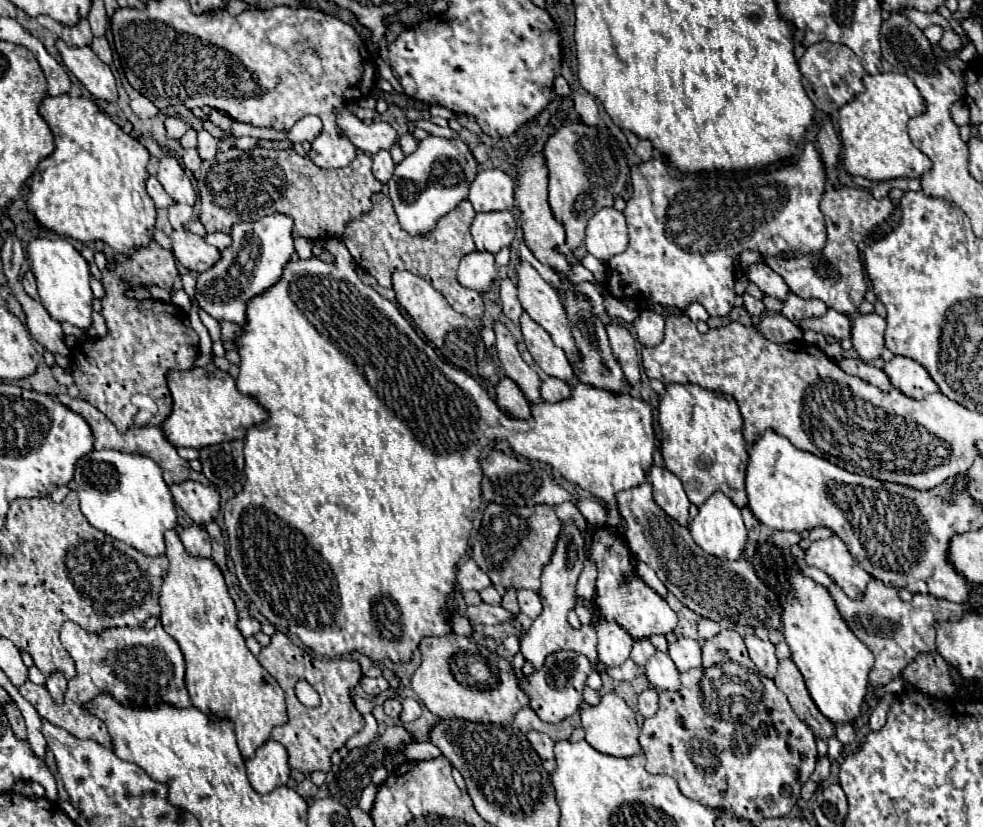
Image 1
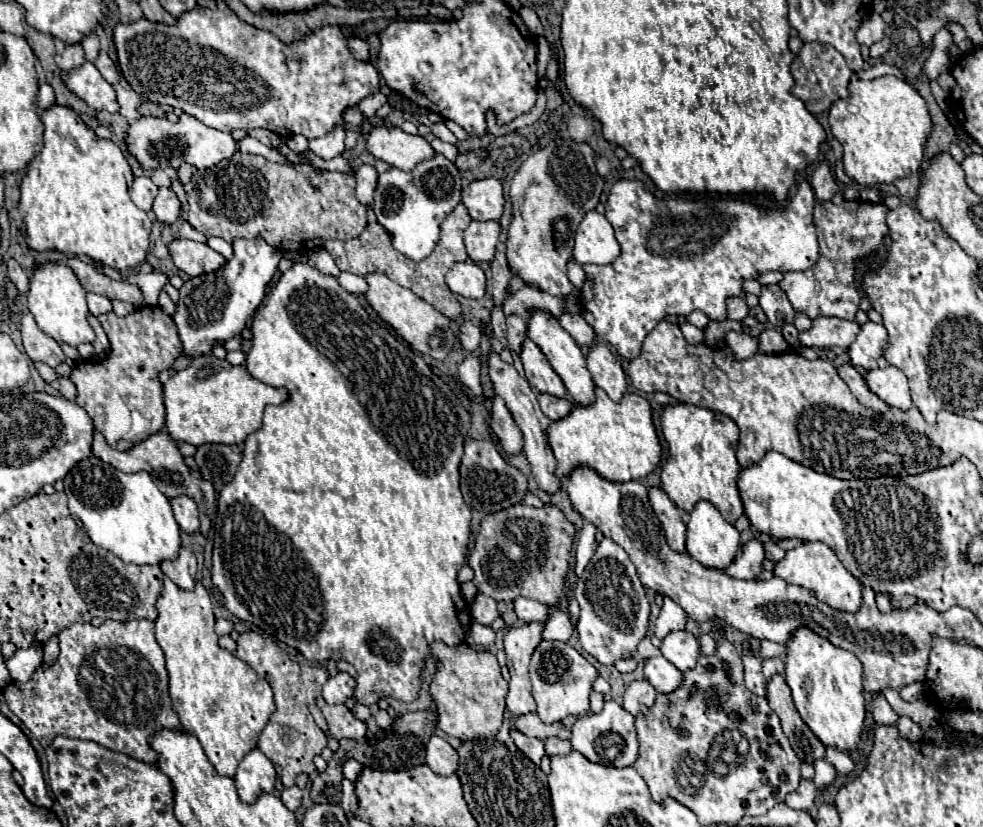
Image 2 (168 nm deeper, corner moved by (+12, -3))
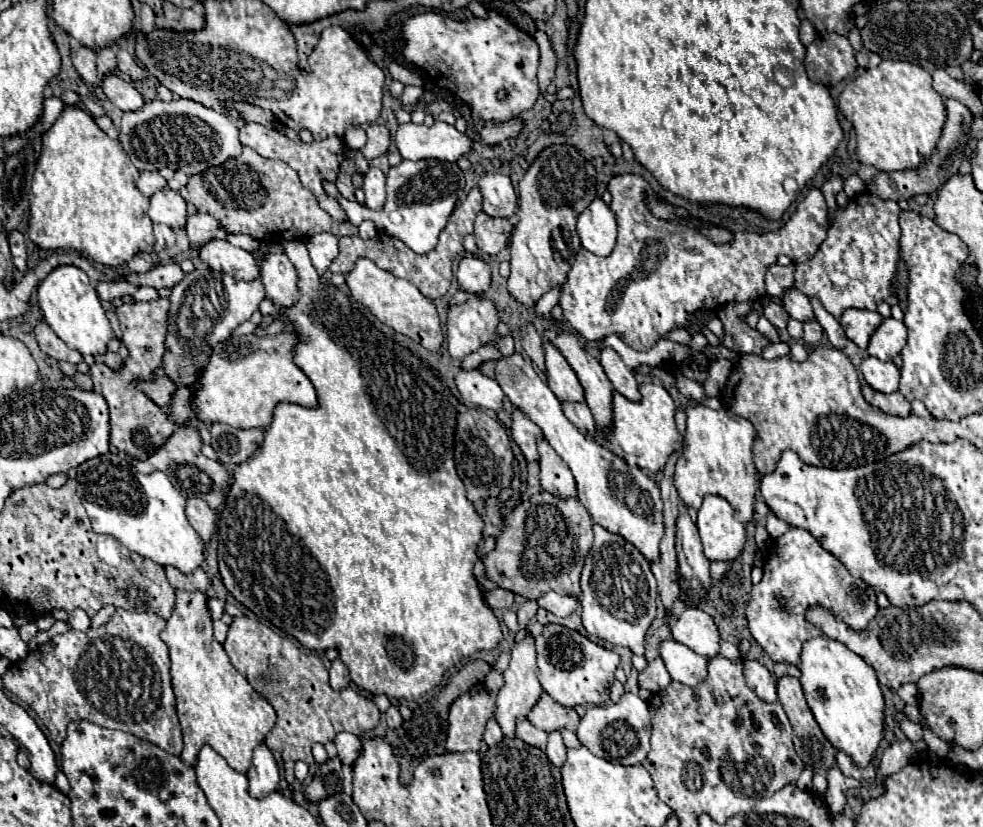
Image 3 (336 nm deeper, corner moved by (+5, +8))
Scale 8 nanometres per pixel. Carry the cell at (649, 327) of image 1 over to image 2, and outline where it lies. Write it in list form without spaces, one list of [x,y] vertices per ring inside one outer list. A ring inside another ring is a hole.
[[[618,180],[612,186],[610,194],[608,194],[606,218],[608,218],[608,222],[612,224],[612,228],[616,232],[616,240],[620,244],[620,256],[612,264],[606,264],[606,266],[596,266],[596,264],[584,264],[582,266],[582,270],[586,274],[584,286],[580,290],[580,298],[582,298],[582,306],[584,306],[582,316],[594,328],[598,340],[606,342],[606,344],[612,344],[618,350],[618,354],[622,358],[626,358],[626,360],[634,360],[640,354],[644,338],[648,336],[648,332],[652,332],[656,322],[660,322],[660,320],[664,320],[668,316],[688,316],[690,312],[700,310],[710,320],[716,320],[716,318],[724,320],[726,318],[726,300],[728,298],[742,298],[742,300],[746,298],[746,292],[742,288],[742,282],[746,278],[758,278],[760,274],[770,272],[770,270],[780,270],[780,272],[808,270],[808,268],[812,268],[816,264],[818,240],[816,240],[816,228],[814,228],[814,222],[812,222],[812,208],[814,208],[814,192],[812,192],[808,182],[802,182],[798,186],[796,198],[792,198],[790,204],[782,206],[782,210],[774,208],[774,210],[770,210],[766,214],[766,212],[762,212],[760,208],[756,208],[750,202],[742,202],[742,200],[736,200],[732,196],[722,196],[722,194],[698,194],[698,196],[694,196],[694,200],[658,200],[658,198],[652,196],[652,192],[648,192],[644,188],[644,184],[640,180]]]

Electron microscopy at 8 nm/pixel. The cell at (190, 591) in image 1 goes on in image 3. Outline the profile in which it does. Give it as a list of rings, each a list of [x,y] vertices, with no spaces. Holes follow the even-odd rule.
[[[177,589],[175,595],[175,609],[161,631],[161,639],[169,647],[171,657],[171,683],[177,697],[177,715],[185,743],[181,759],[183,763],[193,765],[199,749],[209,743],[235,771],[247,773],[253,749],[275,725],[275,709],[249,685],[245,675],[231,665],[223,645],[215,641],[213,619],[207,609],[207,593]]]

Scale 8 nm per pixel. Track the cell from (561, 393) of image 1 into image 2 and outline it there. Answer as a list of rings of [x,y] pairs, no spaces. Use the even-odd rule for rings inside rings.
[[[538,394],[538,402],[542,412],[550,418],[550,420],[560,420],[566,418],[572,410],[572,402],[566,398],[556,398],[550,394]]]

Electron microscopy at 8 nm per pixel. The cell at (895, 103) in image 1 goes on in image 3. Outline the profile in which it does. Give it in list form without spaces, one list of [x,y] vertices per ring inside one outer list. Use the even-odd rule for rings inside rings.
[[[881,61],[845,85],[839,111],[857,133],[857,159],[879,171],[917,169],[935,151],[947,117],[941,95],[931,87],[931,75],[907,61]]]

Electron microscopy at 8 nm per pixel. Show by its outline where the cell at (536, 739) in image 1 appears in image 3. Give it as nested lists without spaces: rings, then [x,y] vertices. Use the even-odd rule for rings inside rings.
[[[527,719],[517,723],[517,733],[515,735],[519,739],[523,739],[525,743],[529,743],[533,747],[539,747],[539,749],[545,749],[545,745],[547,745],[547,733],[537,729],[537,727],[533,727]]]

